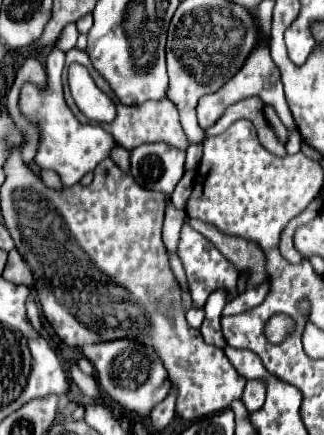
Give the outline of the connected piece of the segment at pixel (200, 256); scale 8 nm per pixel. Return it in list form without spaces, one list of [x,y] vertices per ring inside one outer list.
[[[187,221],[181,229],[181,237],[179,237],[179,245],[177,245],[177,255],[185,267],[185,273],[187,273],[187,285],[189,285],[189,291],[193,295],[193,307],[199,307],[203,309],[205,303],[207,303],[207,297],[217,291],[217,289],[223,289],[229,293],[229,299],[235,299],[235,293],[237,293],[237,279],[239,279],[239,273],[235,271],[235,267],[231,267],[231,263],[227,263],[227,259],[223,255],[219,255],[219,251],[215,249],[213,243],[207,243],[207,239],[203,239],[203,235],[199,235],[197,231],[193,231]]]

